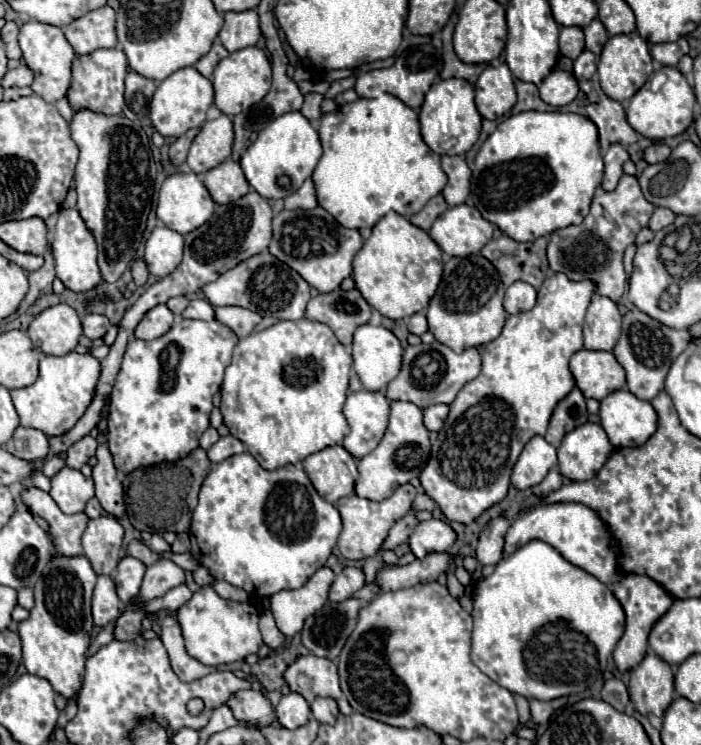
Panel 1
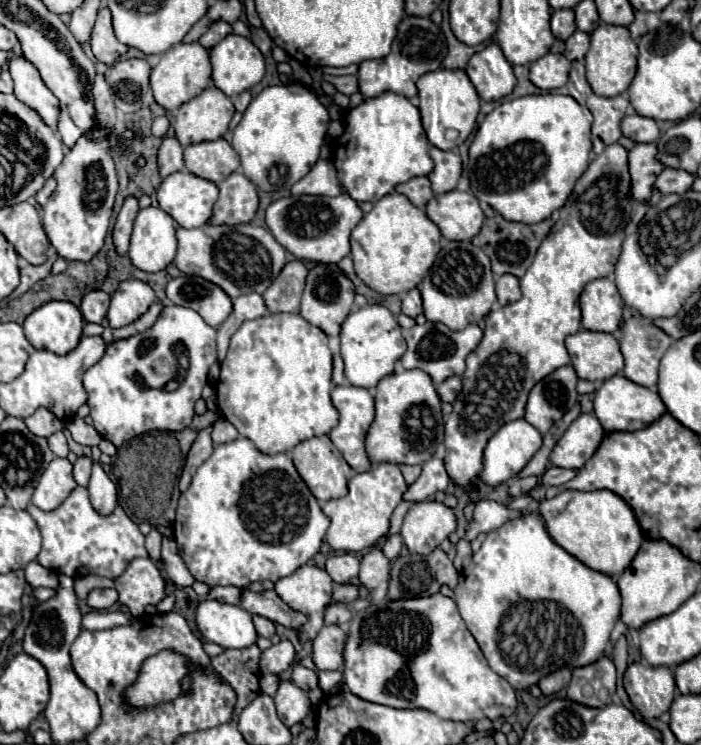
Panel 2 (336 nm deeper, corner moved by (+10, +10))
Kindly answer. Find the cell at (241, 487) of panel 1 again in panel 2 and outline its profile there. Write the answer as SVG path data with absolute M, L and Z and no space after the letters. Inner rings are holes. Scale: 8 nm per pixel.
M237 438L229 444L215 446L213 454L197 468L189 488L179 496L173 536L179 544L179 556L195 580L207 586L247 588L259 580L277 582L307 564L317 554L327 528L329 518L323 514L303 480L299 494L299 472L295 470L289 454L269 456L259 452L249 438Z

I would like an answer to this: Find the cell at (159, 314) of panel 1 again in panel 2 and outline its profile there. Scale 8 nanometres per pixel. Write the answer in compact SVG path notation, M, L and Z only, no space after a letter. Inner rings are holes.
M125 280L119 284L115 294L111 296L111 306L107 312L107 320L111 328L123 328L125 324L135 322L139 316L147 312L147 308L155 302L155 292L149 284L141 280Z

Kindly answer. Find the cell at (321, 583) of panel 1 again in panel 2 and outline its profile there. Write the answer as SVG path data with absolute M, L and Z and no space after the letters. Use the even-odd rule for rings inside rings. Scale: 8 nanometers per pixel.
M301 566L297 568L297 572L293 572L291 576L287 576L285 580L279 580L275 584L275 592L279 594L279 598L295 612L301 612L307 616L307 622L301 624L297 628L297 638L299 642L307 642L307 640L313 640L317 636L317 632L323 628L323 616L325 616L325 610L329 608L331 600L333 600L333 580L329 578L329 574L317 566Z

